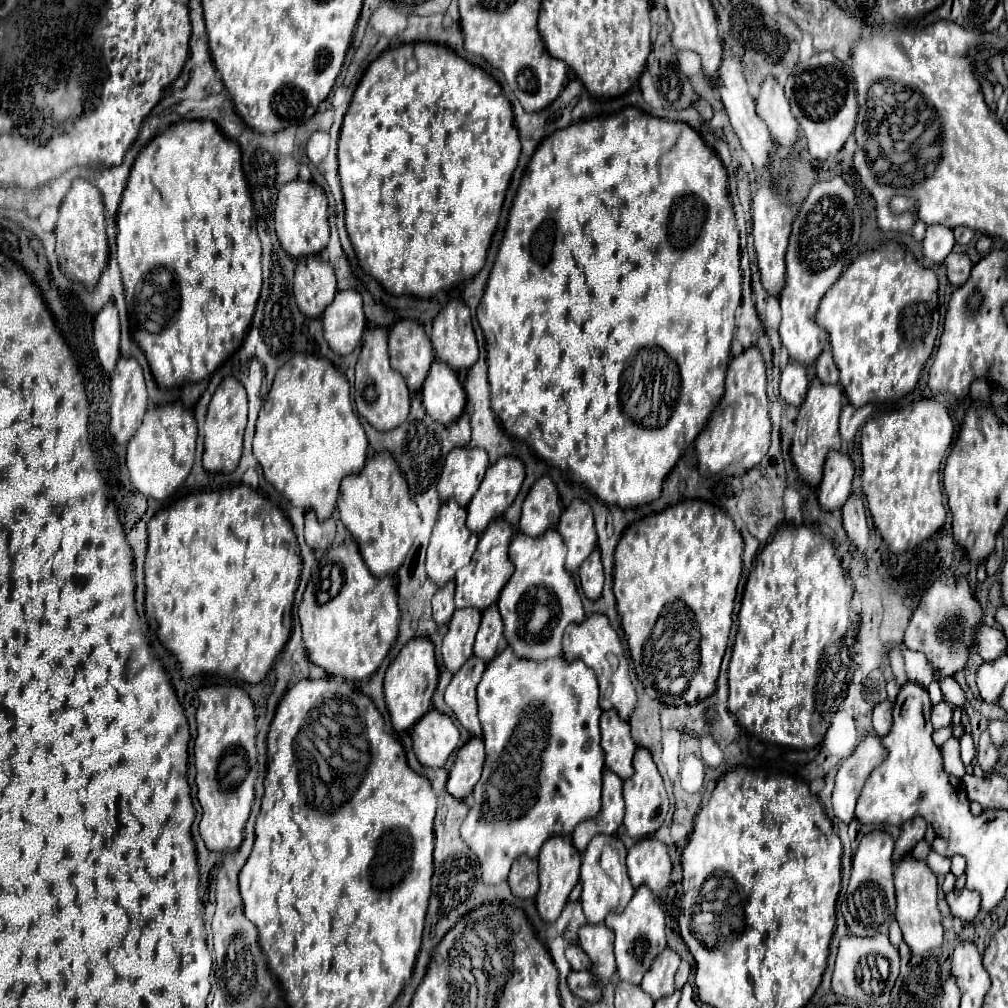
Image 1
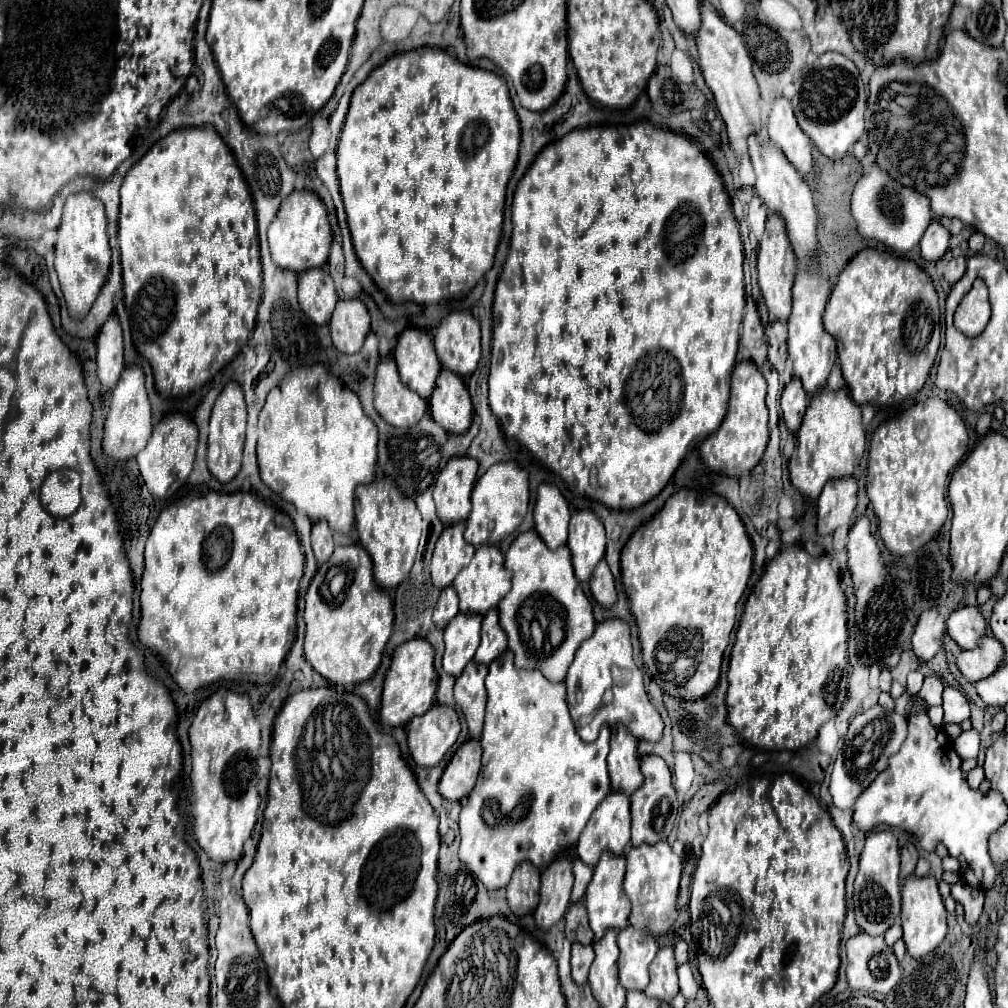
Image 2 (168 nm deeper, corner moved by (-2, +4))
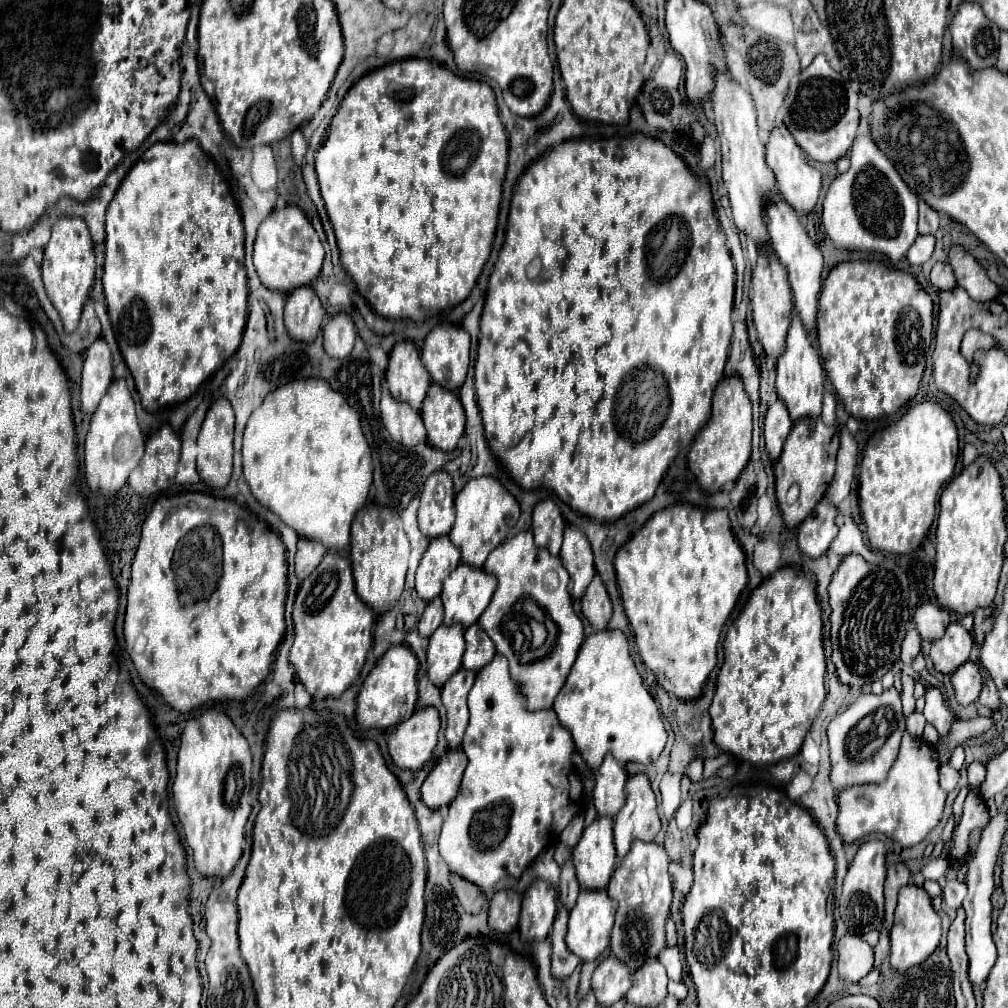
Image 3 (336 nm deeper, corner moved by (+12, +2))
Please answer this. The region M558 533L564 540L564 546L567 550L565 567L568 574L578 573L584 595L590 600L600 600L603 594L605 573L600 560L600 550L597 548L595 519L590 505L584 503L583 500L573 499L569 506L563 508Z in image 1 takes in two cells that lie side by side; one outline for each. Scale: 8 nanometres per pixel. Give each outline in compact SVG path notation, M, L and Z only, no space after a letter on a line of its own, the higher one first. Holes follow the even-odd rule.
M573 499L563 508L558 533L567 550L566 570L568 574L578 573L584 561L597 549L595 519L590 505Z
M598 548L592 551L592 554L584 561L578 574L584 595L590 600L600 600L603 594L605 573Z

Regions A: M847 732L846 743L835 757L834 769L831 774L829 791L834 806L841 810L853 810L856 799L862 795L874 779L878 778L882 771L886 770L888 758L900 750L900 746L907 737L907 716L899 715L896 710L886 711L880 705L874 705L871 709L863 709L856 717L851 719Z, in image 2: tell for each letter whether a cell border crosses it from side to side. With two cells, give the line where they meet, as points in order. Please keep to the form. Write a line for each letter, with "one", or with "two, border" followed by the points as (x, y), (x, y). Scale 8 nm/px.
A: one

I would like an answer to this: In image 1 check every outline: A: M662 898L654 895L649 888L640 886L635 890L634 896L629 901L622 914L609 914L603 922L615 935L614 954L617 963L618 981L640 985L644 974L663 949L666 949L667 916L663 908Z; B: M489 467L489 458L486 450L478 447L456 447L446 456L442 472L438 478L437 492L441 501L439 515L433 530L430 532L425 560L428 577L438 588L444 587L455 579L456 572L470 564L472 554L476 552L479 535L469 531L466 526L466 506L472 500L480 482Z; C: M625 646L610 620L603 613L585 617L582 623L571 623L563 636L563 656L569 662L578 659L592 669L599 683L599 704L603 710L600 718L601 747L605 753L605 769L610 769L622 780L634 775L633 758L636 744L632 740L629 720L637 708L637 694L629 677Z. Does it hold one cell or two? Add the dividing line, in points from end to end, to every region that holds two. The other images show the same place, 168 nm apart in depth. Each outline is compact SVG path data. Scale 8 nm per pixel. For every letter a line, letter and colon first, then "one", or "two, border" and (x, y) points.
A: one
B: two, border (441, 504), (449, 498), (453, 498), (465, 508)
C: two, border (603, 711), (613, 709), (623, 720), (628, 721)

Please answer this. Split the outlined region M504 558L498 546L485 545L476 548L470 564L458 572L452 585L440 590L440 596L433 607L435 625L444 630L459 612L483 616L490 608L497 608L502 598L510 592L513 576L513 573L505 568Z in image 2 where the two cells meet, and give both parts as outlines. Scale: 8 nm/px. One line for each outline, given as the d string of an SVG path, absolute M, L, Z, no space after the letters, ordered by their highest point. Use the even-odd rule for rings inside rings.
M485 545L476 548L467 567L456 575L452 585L458 593L459 612L483 616L490 608L497 608L502 598L510 592L513 573L504 566L505 556L498 546Z
M453 585L440 590L440 596L433 607L433 621L437 627L444 630L459 613L458 593Z

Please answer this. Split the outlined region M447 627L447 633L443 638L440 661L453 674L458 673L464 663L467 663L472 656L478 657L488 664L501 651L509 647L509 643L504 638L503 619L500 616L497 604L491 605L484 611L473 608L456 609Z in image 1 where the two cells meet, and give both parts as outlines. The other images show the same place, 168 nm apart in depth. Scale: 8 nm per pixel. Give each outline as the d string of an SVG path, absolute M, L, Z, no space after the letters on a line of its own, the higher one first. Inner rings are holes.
M497 604L481 611L481 623L475 638L473 656L482 659L488 664L509 647L503 634L503 619L500 616Z
M473 608L456 609L447 624L443 638L440 661L453 674L473 656L475 638L481 623L482 613Z

